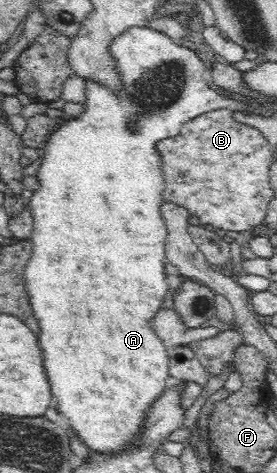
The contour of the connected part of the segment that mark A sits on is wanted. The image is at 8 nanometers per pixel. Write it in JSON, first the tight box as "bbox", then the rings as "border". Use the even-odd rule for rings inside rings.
{"bbox":[24,26,255,455],"border":[[[144,26],[130,27],[122,35],[115,37],[109,48],[117,61],[123,89],[118,91],[118,96],[114,96],[109,91],[105,91],[103,87],[99,87],[99,85],[89,84],[86,101],[82,104],[84,107],[83,112],[76,117],[66,118],[65,123],[60,123],[60,126],[46,140],[46,153],[44,153],[42,165],[40,165],[36,175],[40,182],[40,189],[34,192],[32,199],[28,201],[28,207],[31,209],[31,217],[33,218],[33,229],[28,238],[32,244],[32,253],[26,267],[24,267],[26,292],[29,303],[34,309],[33,314],[38,320],[38,329],[42,331],[38,343],[40,343],[40,349],[42,349],[44,371],[48,375],[46,380],[50,381],[50,391],[52,391],[56,403],[58,403],[56,409],[60,409],[58,413],[62,413],[64,417],[70,419],[70,427],[80,437],[80,442],[86,443],[86,447],[90,450],[98,451],[96,455],[119,455],[121,451],[135,448],[139,443],[142,443],[141,429],[145,424],[150,406],[162,395],[162,391],[166,389],[172,378],[169,374],[169,353],[166,346],[150,327],[150,319],[162,307],[170,289],[165,280],[164,270],[166,263],[164,259],[164,241],[166,241],[167,230],[162,215],[160,215],[160,203],[162,203],[163,192],[165,191],[165,177],[160,171],[161,159],[159,155],[156,155],[154,143],[164,139],[164,137],[178,135],[182,123],[186,123],[188,119],[208,111],[214,111],[215,109],[229,109],[233,112],[241,111],[244,113],[255,111],[249,103],[229,99],[228,96],[222,96],[212,90],[209,83],[204,80],[204,71],[207,69],[204,66],[205,63],[198,58],[196,52],[188,49],[187,46],[175,44],[172,42],[171,37],[160,33],[158,30]]]}

